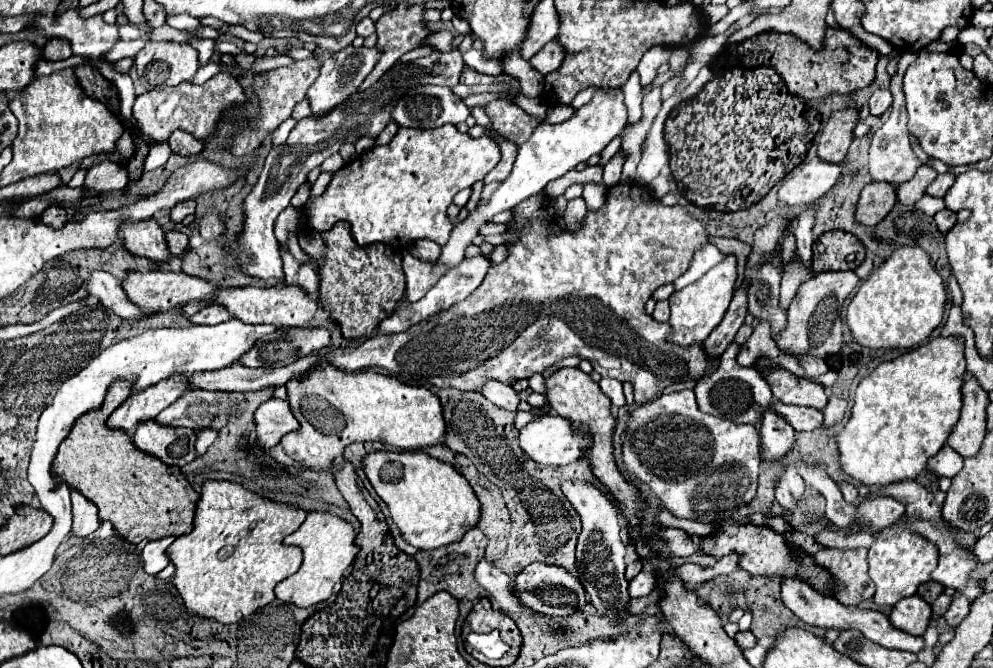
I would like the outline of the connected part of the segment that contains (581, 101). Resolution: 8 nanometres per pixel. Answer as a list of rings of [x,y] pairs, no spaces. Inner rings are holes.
[[[587,88],[587,90],[583,90],[583,92],[579,92],[577,96],[575,96],[575,100],[571,102],[571,106],[577,110],[577,108],[581,108],[581,106],[585,106],[585,104],[589,104],[591,100],[593,100],[593,96],[595,96],[595,92],[599,92],[601,88]]]

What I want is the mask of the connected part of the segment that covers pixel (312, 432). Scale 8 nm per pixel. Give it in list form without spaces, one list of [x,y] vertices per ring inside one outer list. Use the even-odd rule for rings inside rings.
[[[323,364],[321,368],[311,370],[301,380],[289,380],[285,384],[289,394],[289,404],[299,420],[299,430],[283,436],[281,446],[289,458],[293,458],[303,468],[329,468],[337,456],[341,456],[341,450],[353,442],[383,442],[401,450],[423,450],[427,446],[441,444],[445,440],[447,428],[443,410],[439,404],[439,398],[423,388],[423,386],[409,386],[393,376],[383,376],[373,370],[367,372],[341,372],[335,366]]]

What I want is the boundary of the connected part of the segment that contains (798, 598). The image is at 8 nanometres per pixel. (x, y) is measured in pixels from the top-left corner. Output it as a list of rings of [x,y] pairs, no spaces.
[[[783,578],[783,586],[781,586],[781,598],[783,604],[793,610],[805,624],[811,626],[821,626],[825,630],[845,630],[845,628],[855,628],[861,630],[863,636],[867,636],[869,640],[887,646],[887,648],[895,648],[895,650],[907,650],[907,652],[919,652],[923,648],[923,638],[921,636],[911,636],[903,630],[897,630],[891,626],[889,618],[883,612],[877,610],[863,610],[859,606],[845,606],[839,604],[839,600],[833,600],[833,596],[825,596],[815,592],[809,584],[797,580],[797,578]]]

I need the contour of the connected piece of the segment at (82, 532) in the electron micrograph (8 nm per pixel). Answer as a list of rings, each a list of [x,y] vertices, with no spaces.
[[[71,490],[71,502],[73,502],[73,534],[77,536],[89,536],[99,528],[99,516],[95,504],[87,500],[81,492]]]

